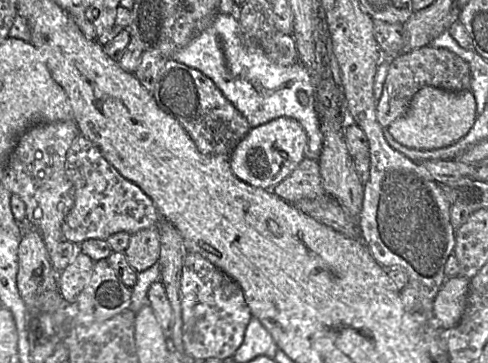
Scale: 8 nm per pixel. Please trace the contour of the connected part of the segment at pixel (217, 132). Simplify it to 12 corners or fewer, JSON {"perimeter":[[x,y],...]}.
{"perimeter":[[166,60],[152,95],[203,154],[251,129],[210,78]]}

